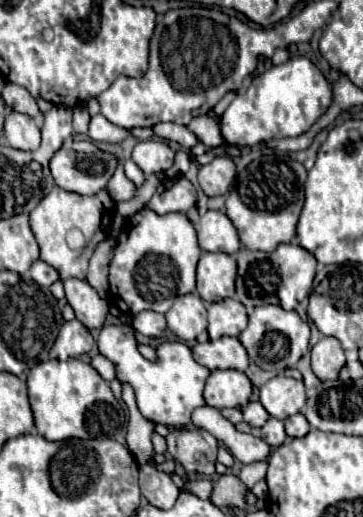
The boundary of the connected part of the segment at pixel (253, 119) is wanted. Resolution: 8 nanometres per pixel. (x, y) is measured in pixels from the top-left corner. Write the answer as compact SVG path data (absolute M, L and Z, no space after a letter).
M291 57L283 65L275 65L263 75L255 77L243 95L221 115L221 133L229 145L255 145L259 141L269 141L279 135L299 137L307 133L313 123L327 113L333 101L333 89L323 77L323 73L307 57Z

